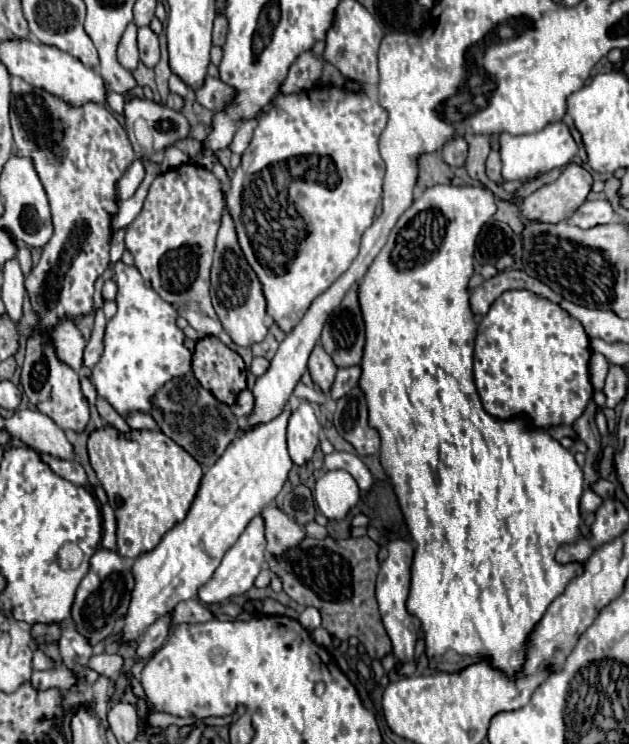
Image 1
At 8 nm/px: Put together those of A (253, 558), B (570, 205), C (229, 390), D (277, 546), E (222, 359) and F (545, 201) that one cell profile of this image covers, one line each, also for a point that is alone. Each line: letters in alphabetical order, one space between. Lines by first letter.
A
B F
C E
D

